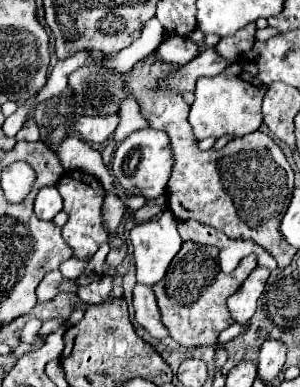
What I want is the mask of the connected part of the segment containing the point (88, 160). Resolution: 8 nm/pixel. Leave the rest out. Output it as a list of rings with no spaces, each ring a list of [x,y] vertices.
[[[69,135],[57,145],[57,159],[65,171],[83,171],[83,173],[89,173],[95,179],[99,179],[103,189],[113,191],[127,208],[136,211],[145,205],[144,197],[127,195],[121,187],[117,186],[109,169],[101,163],[101,153],[97,149],[93,149],[93,145],[81,141],[79,137]]]

